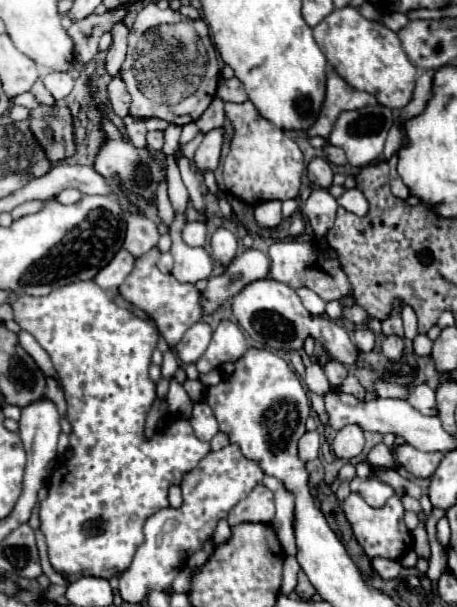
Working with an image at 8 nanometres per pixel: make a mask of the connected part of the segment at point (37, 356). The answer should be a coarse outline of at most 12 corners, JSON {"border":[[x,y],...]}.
{"border":[[28,331],[18,333],[22,349],[44,375],[56,377],[48,353]]}

